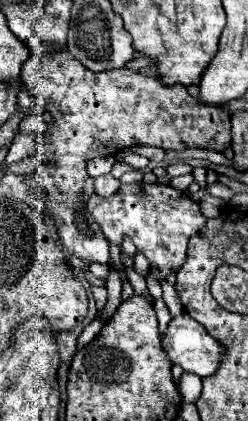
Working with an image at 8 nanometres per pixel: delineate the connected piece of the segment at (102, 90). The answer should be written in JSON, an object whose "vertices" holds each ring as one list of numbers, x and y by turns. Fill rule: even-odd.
{"vertices":[[68,51,54,53,54,55,48,55,48,53,30,55,22,67,22,75,28,91,38,99,38,105,42,105,42,111,48,111,52,115,52,121,48,123,46,131,40,133,38,137,38,145,34,153,38,157,40,169,36,169,32,175,24,175,24,183,28,183,32,193,40,201,44,201,46,217,54,221,54,227,62,239,64,249,86,263,90,261,108,263,108,255,110,255,108,241,104,233,100,233,100,225,92,221,92,215,82,203,82,193,88,179,86,163,90,159,96,159,102,155,114,155,116,147,130,149,134,145,152,145,152,147,162,147,166,151,184,151,194,147,212,149,208,147,210,137,212,141,214,137,220,139,220,143,216,143,216,149,214,149,218,153,222,153,230,145,230,113,226,113,222,107,196,101,194,97,190,97,184,85,164,87,156,77,146,77,130,69,106,69,100,73,92,73]]}

